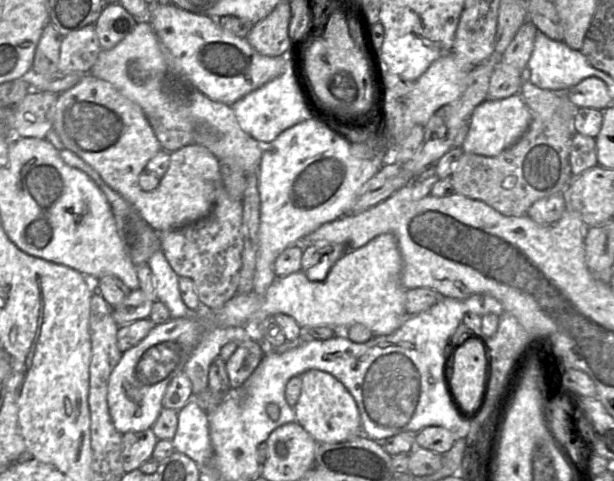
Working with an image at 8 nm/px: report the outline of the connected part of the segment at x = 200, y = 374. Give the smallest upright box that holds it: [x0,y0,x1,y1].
[183,327,250,396]

